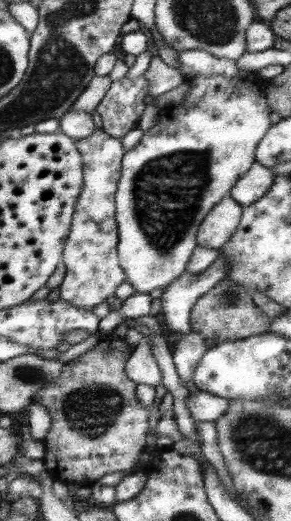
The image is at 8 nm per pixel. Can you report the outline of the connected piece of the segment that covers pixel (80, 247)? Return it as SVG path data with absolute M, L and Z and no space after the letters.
M95 129L91 136L75 140L75 147L82 156L82 192L74 206L69 240L63 249L63 264L66 271L58 286L59 298L73 306L91 310L93 306L113 297L113 292L125 280L118 265L116 244L118 232L114 217L114 194L121 177L121 162L124 154L120 138L113 138L102 129Z

